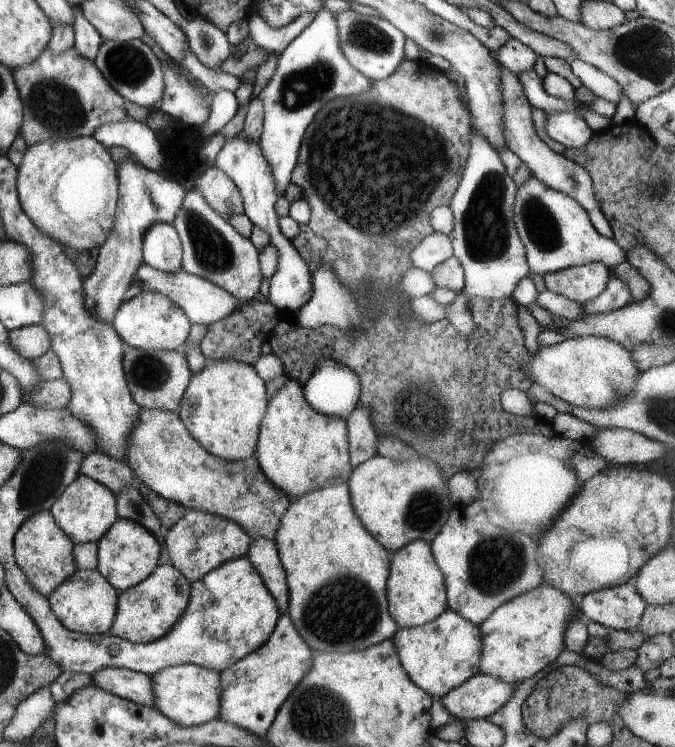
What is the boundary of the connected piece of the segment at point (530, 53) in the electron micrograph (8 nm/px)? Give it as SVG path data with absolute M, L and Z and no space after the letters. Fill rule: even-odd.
M511 36L504 42L504 46L495 50L494 55L500 65L517 75L532 69L538 58L530 46Z

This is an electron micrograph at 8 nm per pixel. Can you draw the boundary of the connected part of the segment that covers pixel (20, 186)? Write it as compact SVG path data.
M52 137L27 146L17 168L17 189L26 216L61 245L99 249L114 228L120 190L117 164L94 137Z

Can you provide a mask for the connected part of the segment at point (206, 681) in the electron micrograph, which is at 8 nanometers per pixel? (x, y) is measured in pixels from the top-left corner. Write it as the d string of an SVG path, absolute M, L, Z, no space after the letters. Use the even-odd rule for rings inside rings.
M186 663L164 667L156 674L150 675L150 678L154 682L156 708L182 728L198 726L219 718L222 684L220 684L220 673L216 670Z

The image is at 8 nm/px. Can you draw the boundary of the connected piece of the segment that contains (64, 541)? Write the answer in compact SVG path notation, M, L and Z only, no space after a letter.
M50 509L29 516L16 531L13 546L16 564L26 574L30 586L44 597L54 592L56 586L60 586L78 569L73 553L75 544L56 524Z

